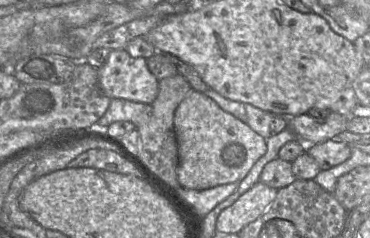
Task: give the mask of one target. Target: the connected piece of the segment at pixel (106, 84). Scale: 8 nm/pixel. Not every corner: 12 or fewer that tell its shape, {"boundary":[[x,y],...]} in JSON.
{"boundary":[[110,51],[98,69],[110,99],[150,104],[158,80],[146,59]]}

